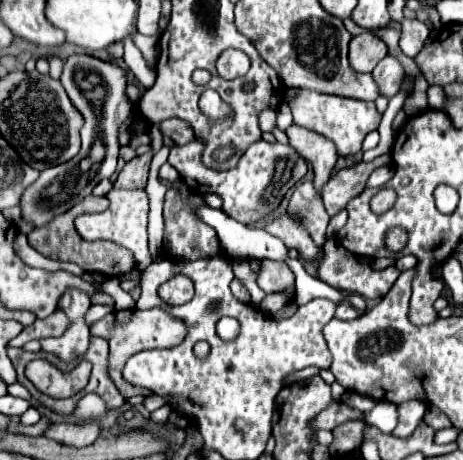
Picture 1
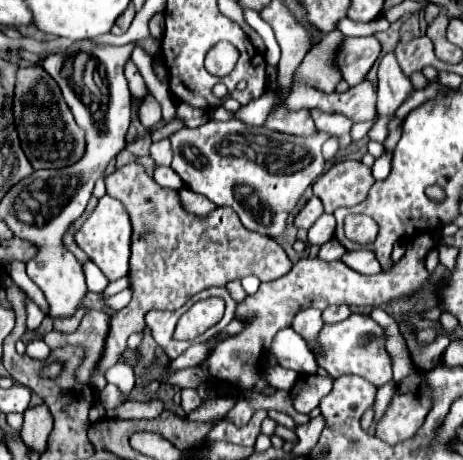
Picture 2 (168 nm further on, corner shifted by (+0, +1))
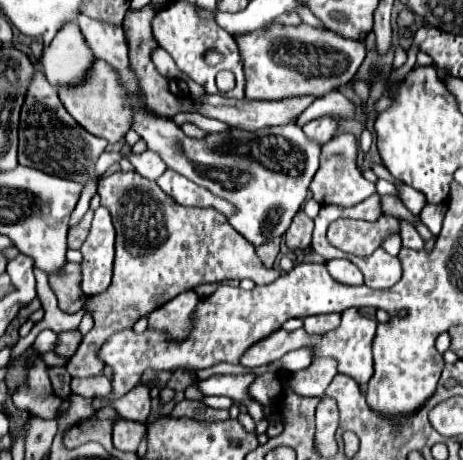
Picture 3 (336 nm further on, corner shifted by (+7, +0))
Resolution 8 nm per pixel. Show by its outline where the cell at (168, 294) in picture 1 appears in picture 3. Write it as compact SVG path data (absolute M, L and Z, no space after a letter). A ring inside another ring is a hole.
M117 171L99 181L97 189L101 197L101 205L105 205L111 213L113 227L117 233L117 247L115 247L115 263L113 263L113 281L109 289L99 295L93 295L85 301L85 311L93 315L95 327L85 335L77 353L67 361L67 371L71 377L97 377L103 371L103 363L95 357L99 347L109 339L115 331L133 327L135 321L153 309L159 309L173 297L183 291L195 289L201 283L219 283L223 279L253 279L257 285L273 283L281 273L275 269L265 269L259 257L255 255L253 245L245 241L229 221L217 213L215 209L197 209L197 207L183 207L177 205L167 193L161 193L155 181L141 177L137 171Z

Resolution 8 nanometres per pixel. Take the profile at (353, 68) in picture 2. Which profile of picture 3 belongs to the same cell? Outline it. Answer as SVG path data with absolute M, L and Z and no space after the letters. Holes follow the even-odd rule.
M271 23L269 27L259 27L251 33L233 35L237 41L243 69L245 69L245 97L279 101L285 97L313 95L321 97L335 87L341 87L353 79L359 65L365 59L365 45L343 39L325 29L311 25L285 27L281 23Z

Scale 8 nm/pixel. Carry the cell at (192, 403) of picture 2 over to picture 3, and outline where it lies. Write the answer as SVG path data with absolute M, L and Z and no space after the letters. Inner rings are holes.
M204 396L202 401L208 407L215 409L229 409L233 405L233 401L224 396Z

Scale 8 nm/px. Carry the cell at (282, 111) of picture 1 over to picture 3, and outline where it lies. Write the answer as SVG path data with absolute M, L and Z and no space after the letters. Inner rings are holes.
M319 117L315 121L309 121L303 131L305 135L311 139L311 141L317 141L319 145L327 143L333 135L335 135L335 129L337 129L337 121L333 121L331 117Z

